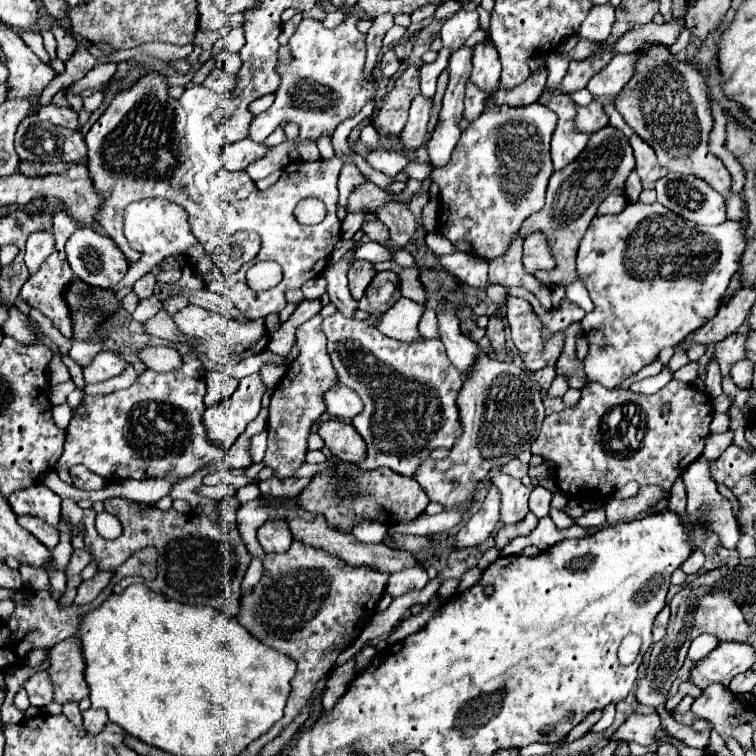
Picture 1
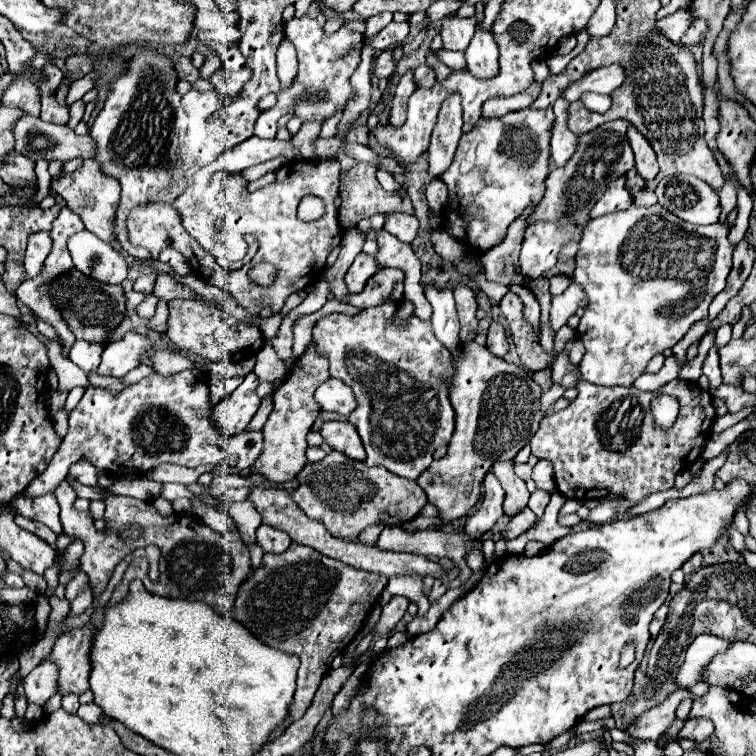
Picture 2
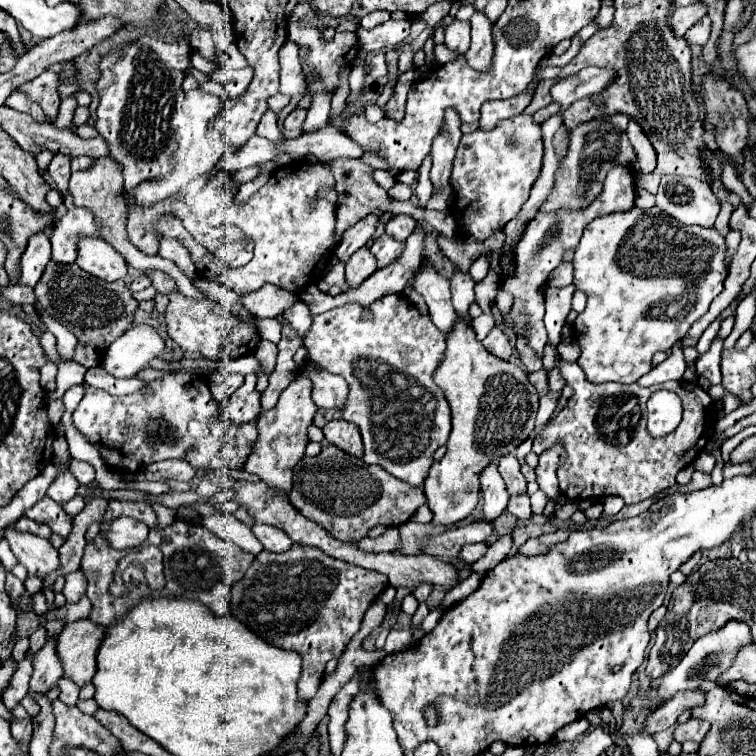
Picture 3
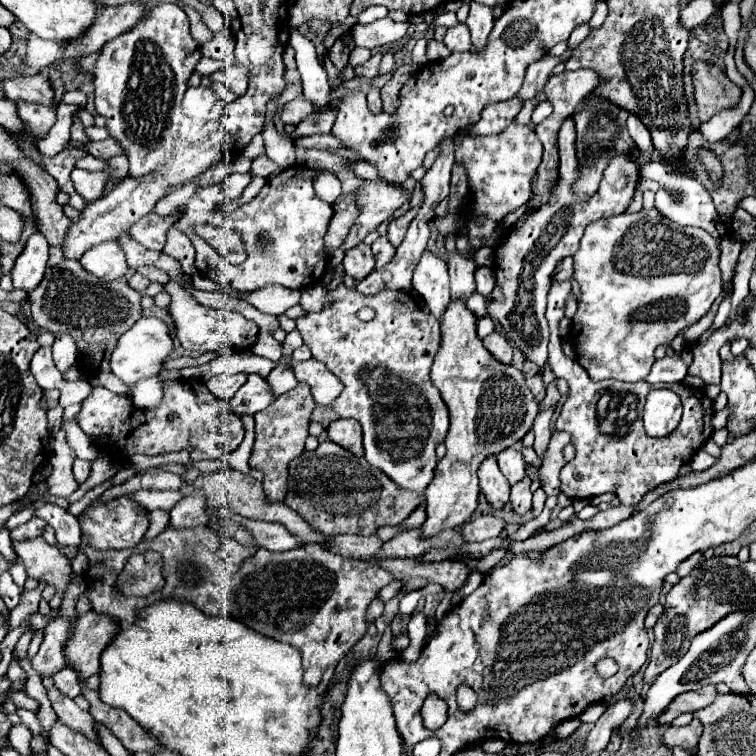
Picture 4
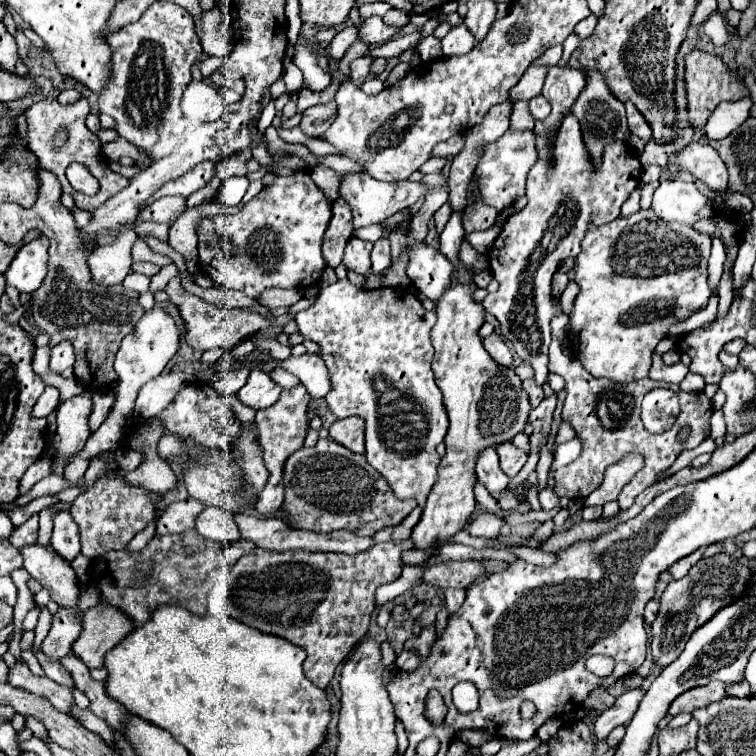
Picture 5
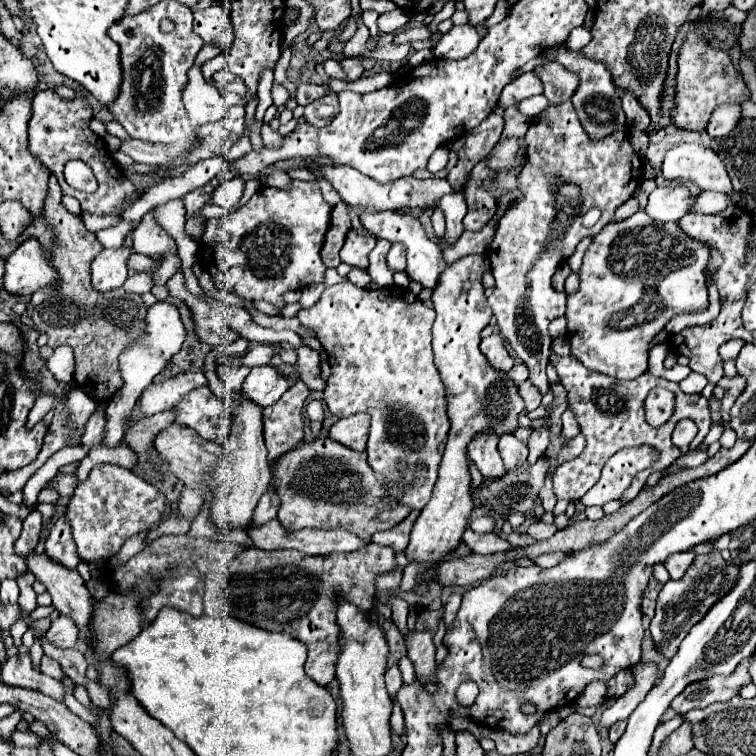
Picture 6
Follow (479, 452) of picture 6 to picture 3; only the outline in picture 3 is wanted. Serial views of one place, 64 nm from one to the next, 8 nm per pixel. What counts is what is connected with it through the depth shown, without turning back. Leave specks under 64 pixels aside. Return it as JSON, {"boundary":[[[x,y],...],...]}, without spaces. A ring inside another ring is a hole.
{"boundary":[[[488,464],[480,472],[480,484],[482,484],[482,498],[484,498],[484,508],[482,508],[484,518],[496,520],[508,506],[508,490],[496,464]]]}

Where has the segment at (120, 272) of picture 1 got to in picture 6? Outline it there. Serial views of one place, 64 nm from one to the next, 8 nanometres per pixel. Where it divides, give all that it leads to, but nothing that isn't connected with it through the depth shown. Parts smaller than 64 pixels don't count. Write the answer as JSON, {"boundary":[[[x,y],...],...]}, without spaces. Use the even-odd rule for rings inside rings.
{"boundary":[[[102,250],[92,262],[92,286],[98,292],[116,290],[126,282],[126,258],[132,250]]]}

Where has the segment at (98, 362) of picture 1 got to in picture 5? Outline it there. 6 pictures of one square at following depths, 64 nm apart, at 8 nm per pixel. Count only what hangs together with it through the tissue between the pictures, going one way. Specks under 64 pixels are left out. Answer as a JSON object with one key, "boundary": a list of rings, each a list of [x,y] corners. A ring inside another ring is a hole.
{"boundary":[[[154,306],[152,310],[148,310],[136,324],[132,336],[122,340],[120,350],[116,354],[114,370],[118,372],[119,384],[114,389],[116,397],[114,407],[110,410],[108,418],[104,420],[104,424],[88,438],[86,446],[80,452],[76,452],[74,456],[92,460],[100,452],[114,452],[120,448],[120,442],[126,432],[126,424],[130,422],[130,418],[134,414],[134,400],[138,396],[138,390],[166,368],[168,360],[178,352],[178,348],[180,348],[180,330],[178,330],[176,320],[168,314],[168,310],[164,310],[160,306]]]}

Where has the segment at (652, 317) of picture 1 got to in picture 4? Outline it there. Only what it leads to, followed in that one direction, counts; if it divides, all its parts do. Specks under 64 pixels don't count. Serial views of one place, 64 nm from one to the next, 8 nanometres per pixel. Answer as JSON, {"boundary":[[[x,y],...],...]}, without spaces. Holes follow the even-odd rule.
{"boundary":[[[656,208],[640,210],[636,214],[624,212],[588,224],[580,240],[580,250],[574,256],[574,280],[580,284],[580,302],[576,316],[572,318],[572,340],[576,360],[586,368],[592,380],[644,380],[654,364],[656,346],[670,344],[682,328],[700,320],[722,294],[714,238],[702,228],[680,226],[660,216]]]}

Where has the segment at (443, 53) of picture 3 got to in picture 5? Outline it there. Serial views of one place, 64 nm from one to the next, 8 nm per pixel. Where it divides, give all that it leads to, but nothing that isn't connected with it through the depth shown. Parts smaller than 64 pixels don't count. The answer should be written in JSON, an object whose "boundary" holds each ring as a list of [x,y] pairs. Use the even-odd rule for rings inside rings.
{"boundary":[[[424,36],[420,38],[420,44],[418,44],[418,52],[424,60],[434,60],[434,58],[440,58],[440,40],[436,36]]]}

